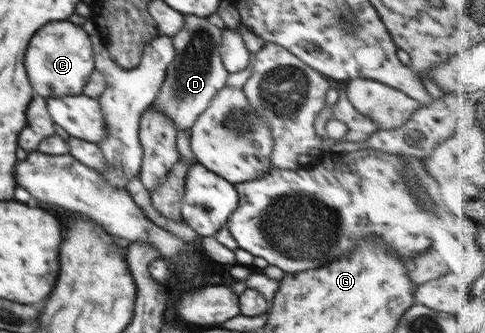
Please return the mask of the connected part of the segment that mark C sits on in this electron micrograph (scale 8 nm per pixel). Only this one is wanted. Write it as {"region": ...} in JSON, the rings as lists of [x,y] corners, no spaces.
{"region":[[[68,20],[48,22],[32,36],[24,63],[34,94],[45,98],[80,95],[95,69],[93,45],[82,26]]]}

